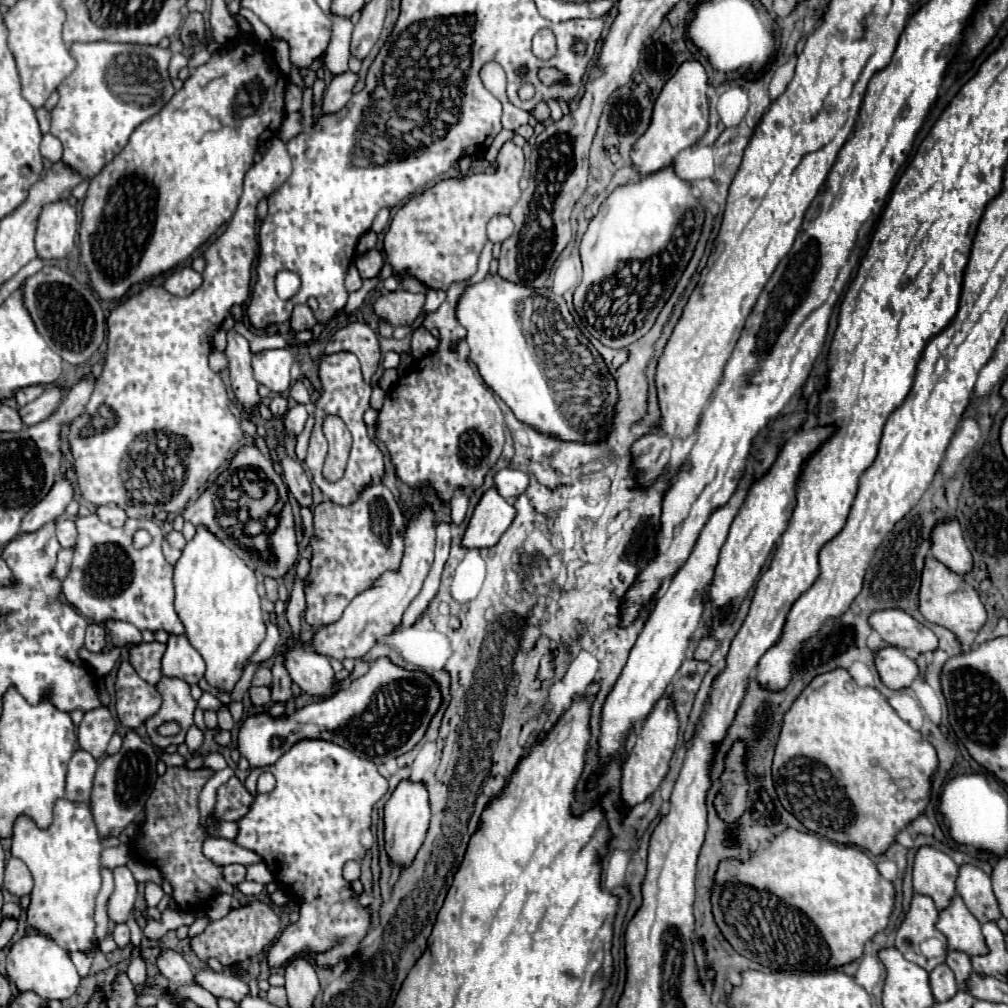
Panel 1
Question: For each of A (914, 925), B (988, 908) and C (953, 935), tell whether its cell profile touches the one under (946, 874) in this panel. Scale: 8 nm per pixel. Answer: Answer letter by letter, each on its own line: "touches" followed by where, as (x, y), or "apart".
A: touches (930, 898)
B: touches (956, 879)
C: touches (949, 904)

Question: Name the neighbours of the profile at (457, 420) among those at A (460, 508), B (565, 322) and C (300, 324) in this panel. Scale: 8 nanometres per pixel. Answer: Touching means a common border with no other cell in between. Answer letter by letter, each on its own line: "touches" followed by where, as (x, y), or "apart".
A: touches (457, 491)
B: touches (458, 303)
C: apart

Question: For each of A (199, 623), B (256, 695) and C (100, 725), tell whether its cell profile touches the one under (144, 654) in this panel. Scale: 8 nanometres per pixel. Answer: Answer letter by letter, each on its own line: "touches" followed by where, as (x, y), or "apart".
A: apart
B: apart
C: apart

